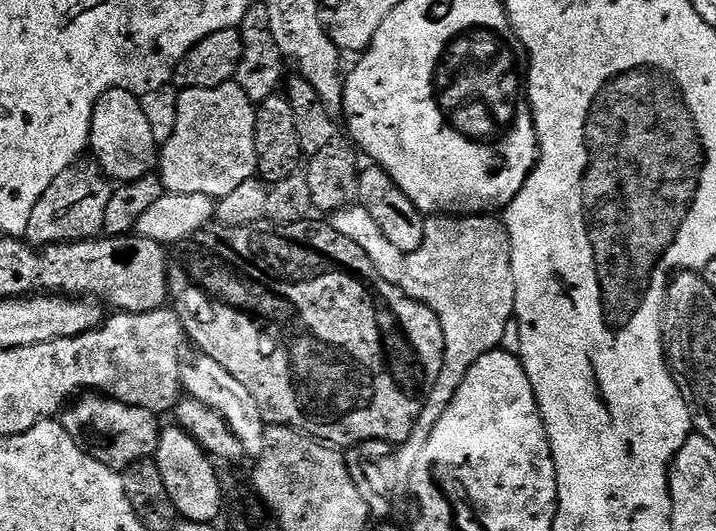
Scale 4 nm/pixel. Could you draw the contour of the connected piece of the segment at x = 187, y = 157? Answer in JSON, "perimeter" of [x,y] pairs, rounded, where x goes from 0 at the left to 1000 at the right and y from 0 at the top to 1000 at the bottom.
{"perimeter":[[[323,151],[307,164],[258,166],[249,177],[249,224],[243,252],[228,269],[221,298],[221,324],[230,360],[240,367],[288,365],[300,377],[353,337],[362,322],[358,271],[358,198],[335,158]]]}

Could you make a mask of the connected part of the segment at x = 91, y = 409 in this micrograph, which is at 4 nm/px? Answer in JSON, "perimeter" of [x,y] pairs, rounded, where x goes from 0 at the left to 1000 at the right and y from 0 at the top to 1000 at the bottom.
{"perimeter":[[[140,742],[113,744],[87,776],[87,797],[92,812],[115,825],[135,866],[163,885],[182,883],[190,872],[211,868],[216,861],[226,812],[226,798],[218,791],[222,791],[219,778]]]}

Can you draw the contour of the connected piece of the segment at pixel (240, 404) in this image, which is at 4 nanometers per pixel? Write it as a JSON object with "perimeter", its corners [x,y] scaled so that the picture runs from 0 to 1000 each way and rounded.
{"perimeter":[[[274,667],[268,678],[263,680],[261,676],[253,684],[253,721],[256,733],[270,751],[279,753],[285,763],[291,763],[310,780],[348,861],[352,857],[353,863],[360,863],[369,853],[369,812],[373,806],[373,797],[359,753],[337,716],[327,712],[299,674]]]}

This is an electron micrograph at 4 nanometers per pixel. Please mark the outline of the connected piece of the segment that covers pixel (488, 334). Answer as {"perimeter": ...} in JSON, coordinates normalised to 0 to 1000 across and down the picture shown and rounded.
{"perimeter":[[[609,403],[596,416],[598,433],[592,443],[592,461],[582,475],[568,476],[570,525],[567,548],[580,565],[605,580],[615,601],[620,623],[620,693],[608,710],[595,748],[592,776],[581,793],[575,829],[596,831],[603,804],[612,795],[626,761],[641,734],[648,706],[668,674],[680,663],[694,661],[709,625],[709,608],[716,608],[721,591],[721,524],[718,503],[718,461],[708,427],[691,405],[675,407],[623,407]]]}

